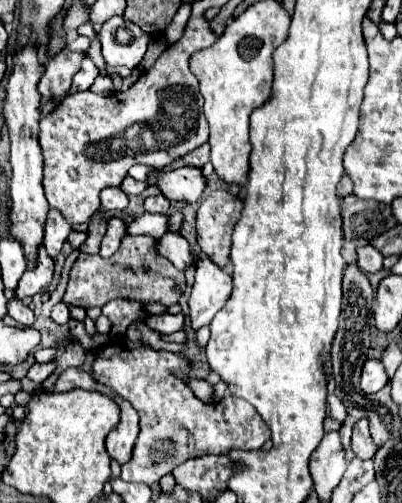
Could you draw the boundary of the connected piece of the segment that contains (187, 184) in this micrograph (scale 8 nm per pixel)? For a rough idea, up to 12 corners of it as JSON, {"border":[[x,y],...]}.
{"border":[[201,168],[157,176],[157,188],[169,200],[201,200],[207,178]]}

